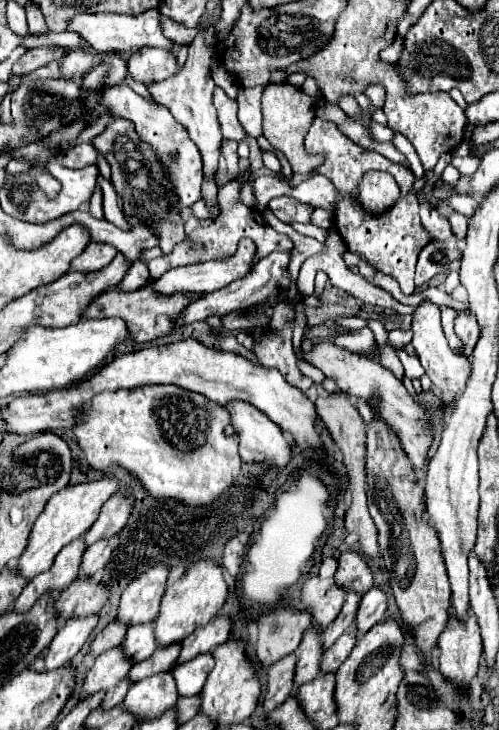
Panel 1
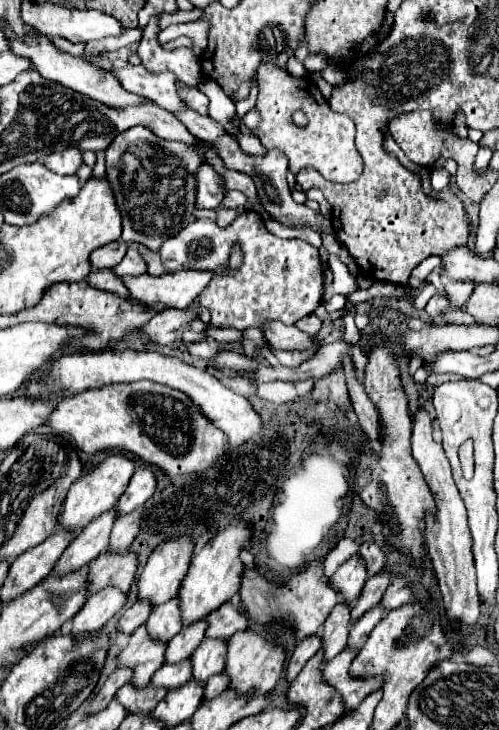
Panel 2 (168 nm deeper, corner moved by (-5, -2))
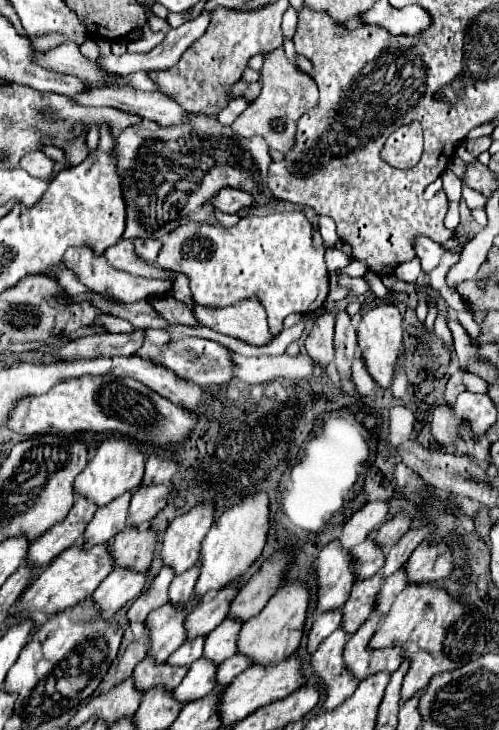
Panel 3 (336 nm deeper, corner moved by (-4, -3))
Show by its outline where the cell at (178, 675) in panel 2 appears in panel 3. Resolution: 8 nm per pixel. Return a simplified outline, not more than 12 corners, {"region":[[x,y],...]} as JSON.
{"region":[[204,639],[182,643],[170,655],[168,665],[190,667],[202,657]]}

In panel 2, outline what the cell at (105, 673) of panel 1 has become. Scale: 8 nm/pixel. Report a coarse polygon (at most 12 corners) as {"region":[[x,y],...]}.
{"region":[[139,626],[119,654],[133,682],[147,686],[165,662],[167,642]]}

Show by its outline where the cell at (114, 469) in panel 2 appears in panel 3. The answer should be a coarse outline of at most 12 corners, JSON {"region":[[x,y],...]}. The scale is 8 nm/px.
{"region":[[106,439],[76,477],[74,495],[106,507],[134,491],[144,453]]}

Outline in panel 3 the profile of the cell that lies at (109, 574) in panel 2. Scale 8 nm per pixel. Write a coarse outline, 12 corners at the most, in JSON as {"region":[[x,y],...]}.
{"region":[[152,529],[120,531],[108,545],[114,567],[148,571]]}

